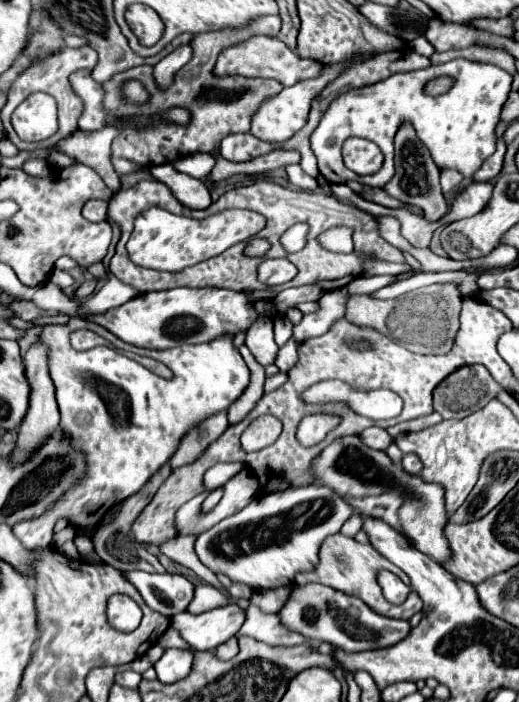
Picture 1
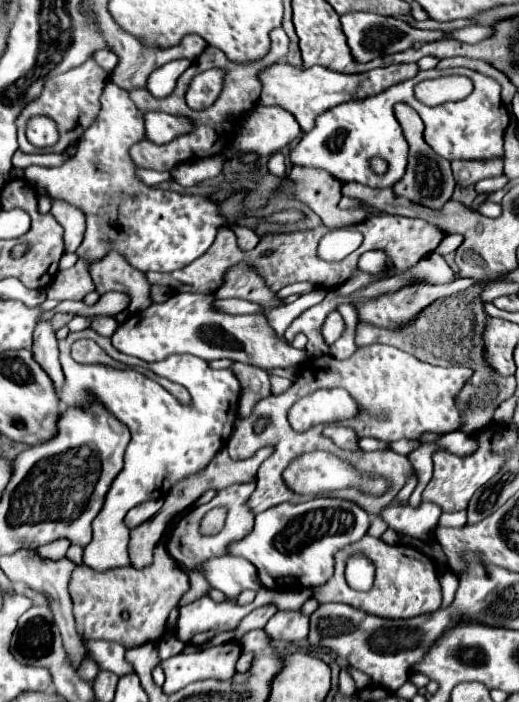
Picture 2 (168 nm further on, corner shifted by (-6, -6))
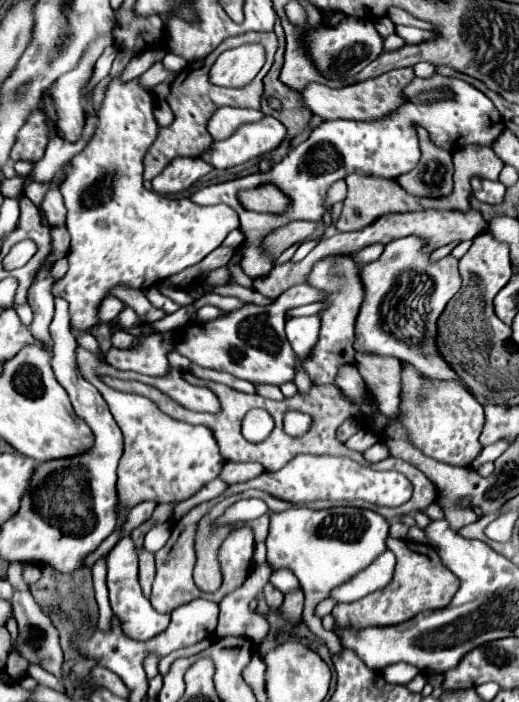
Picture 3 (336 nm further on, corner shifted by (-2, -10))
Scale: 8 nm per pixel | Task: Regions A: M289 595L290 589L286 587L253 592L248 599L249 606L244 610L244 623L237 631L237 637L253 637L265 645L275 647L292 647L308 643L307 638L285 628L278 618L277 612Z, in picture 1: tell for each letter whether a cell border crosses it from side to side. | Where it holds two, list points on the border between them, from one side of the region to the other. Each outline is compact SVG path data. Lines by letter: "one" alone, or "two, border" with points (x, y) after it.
A: two, border (249, 605), (253, 604), (266, 613), (276, 614)

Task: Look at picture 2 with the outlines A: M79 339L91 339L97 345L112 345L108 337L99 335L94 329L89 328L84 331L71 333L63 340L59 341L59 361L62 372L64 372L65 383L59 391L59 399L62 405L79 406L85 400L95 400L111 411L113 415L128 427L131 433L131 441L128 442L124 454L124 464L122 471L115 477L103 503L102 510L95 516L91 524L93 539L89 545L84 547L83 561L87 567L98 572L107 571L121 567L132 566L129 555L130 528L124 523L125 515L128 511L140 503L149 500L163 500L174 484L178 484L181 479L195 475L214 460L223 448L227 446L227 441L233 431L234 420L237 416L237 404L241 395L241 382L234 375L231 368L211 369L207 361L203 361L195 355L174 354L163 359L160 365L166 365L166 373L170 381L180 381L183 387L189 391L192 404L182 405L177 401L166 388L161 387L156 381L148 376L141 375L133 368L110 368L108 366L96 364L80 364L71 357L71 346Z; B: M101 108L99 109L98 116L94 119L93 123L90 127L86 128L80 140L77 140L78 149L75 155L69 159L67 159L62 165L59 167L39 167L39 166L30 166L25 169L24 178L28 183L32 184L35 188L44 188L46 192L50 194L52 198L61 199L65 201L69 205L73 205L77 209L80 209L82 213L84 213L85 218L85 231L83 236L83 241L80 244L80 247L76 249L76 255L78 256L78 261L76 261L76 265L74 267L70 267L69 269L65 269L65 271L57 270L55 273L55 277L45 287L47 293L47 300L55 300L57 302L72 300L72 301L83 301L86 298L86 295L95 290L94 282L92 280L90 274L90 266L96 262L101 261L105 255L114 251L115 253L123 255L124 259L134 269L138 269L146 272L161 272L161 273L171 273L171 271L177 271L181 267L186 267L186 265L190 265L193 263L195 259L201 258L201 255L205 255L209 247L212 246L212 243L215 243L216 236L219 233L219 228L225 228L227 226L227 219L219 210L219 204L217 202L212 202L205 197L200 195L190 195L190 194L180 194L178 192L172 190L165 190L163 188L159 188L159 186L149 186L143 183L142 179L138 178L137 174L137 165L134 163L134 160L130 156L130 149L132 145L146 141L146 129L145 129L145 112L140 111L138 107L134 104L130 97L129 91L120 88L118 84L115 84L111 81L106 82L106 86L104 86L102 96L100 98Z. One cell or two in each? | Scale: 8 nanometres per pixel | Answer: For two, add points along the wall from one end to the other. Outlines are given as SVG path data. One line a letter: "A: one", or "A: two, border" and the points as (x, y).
A: one
B: one

